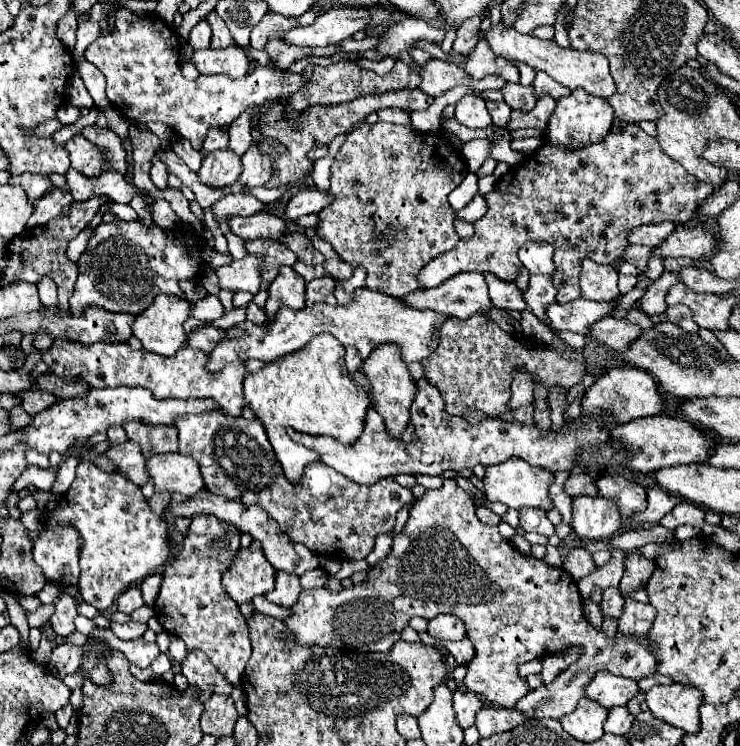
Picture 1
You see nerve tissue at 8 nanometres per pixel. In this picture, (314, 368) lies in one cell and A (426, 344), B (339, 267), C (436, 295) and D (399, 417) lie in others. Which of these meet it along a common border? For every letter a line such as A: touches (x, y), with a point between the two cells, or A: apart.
A: touches (308, 342)
B: apart
C: apart
D: touches (368, 397)

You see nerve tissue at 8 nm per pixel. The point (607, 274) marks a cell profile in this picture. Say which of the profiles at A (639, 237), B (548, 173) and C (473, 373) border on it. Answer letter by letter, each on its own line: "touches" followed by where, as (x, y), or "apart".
A: apart
B: touches (580, 271)
C: apart

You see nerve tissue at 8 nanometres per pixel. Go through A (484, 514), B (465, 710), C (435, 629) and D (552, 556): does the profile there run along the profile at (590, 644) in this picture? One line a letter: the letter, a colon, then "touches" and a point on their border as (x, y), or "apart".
A: touches (483, 522)
B: touches (475, 693)
C: touches (452, 614)
D: touches (551, 565)

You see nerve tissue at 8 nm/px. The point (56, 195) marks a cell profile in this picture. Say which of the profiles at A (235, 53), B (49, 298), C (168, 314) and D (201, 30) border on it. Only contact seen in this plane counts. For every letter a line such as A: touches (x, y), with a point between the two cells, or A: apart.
A: apart
B: apart
C: apart
D: apart

